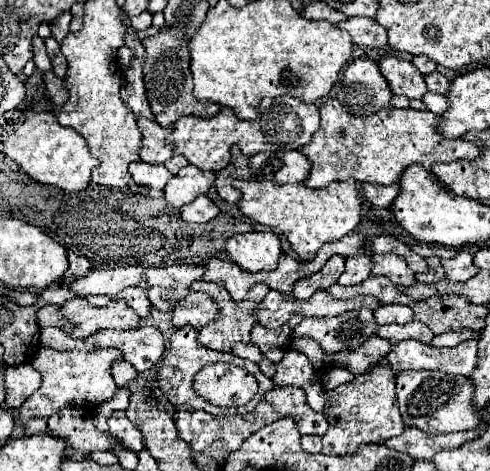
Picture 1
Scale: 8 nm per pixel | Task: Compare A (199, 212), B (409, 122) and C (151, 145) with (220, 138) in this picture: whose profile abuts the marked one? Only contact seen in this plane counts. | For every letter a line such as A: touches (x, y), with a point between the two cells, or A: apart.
A: apart
B: touches (314, 133)
C: touches (169, 142)

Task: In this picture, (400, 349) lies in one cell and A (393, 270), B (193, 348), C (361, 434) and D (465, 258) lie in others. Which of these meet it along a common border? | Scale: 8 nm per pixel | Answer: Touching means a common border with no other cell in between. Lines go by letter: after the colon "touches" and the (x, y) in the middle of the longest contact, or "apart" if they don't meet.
A: apart
B: apart
C: touches (389, 367)
D: apart

